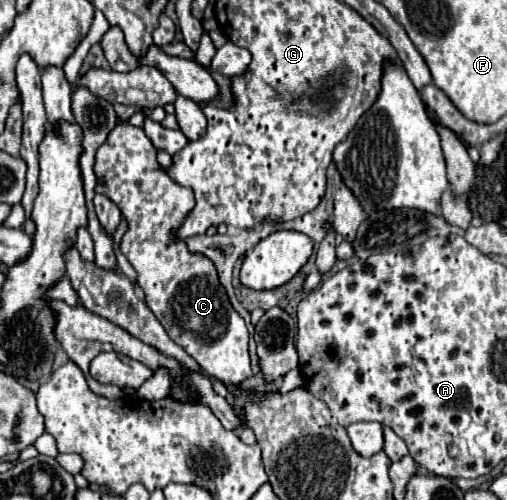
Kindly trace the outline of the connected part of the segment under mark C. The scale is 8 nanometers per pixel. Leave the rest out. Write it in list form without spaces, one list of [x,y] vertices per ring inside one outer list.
[[[117,122],[115,130],[111,130],[107,142],[97,150],[95,156],[95,174],[99,178],[99,184],[95,192],[107,194],[121,210],[121,214],[129,222],[129,230],[125,232],[121,240],[121,252],[127,256],[127,260],[133,264],[137,276],[139,276],[139,288],[145,294],[147,306],[153,310],[157,320],[163,324],[167,334],[173,342],[183,346],[183,350],[199,364],[199,368],[227,384],[227,386],[239,386],[243,380],[251,376],[251,364],[249,364],[249,334],[243,318],[233,310],[229,304],[229,298],[223,290],[223,286],[217,280],[215,266],[211,260],[207,260],[201,254],[191,254],[183,240],[173,236],[173,230],[179,228],[189,214],[189,210],[195,206],[193,190],[183,188],[175,184],[159,166],[157,162],[157,150],[153,148],[151,140],[145,136],[141,128],[129,126],[127,122]]]

